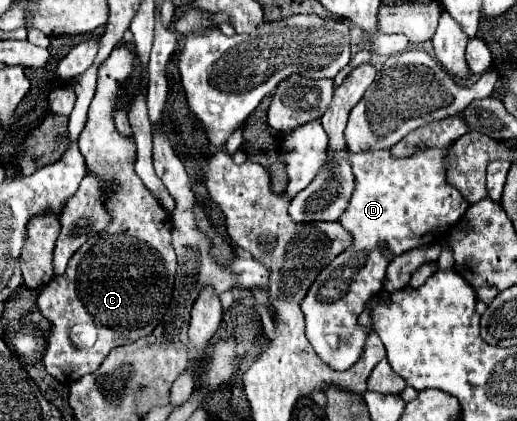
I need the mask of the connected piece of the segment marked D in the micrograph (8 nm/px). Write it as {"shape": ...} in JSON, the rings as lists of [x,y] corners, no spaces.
{"shape":[[[422,149],[402,159],[390,151],[348,155],[356,187],[338,223],[352,233],[354,243],[320,271],[306,301],[302,301],[306,337],[318,357],[334,371],[350,369],[364,353],[368,329],[360,327],[358,315],[364,311],[366,299],[382,291],[384,273],[390,263],[382,247],[402,255],[424,245],[426,233],[428,243],[436,243],[466,213],[470,203],[446,181],[446,153],[446,149]]]}

